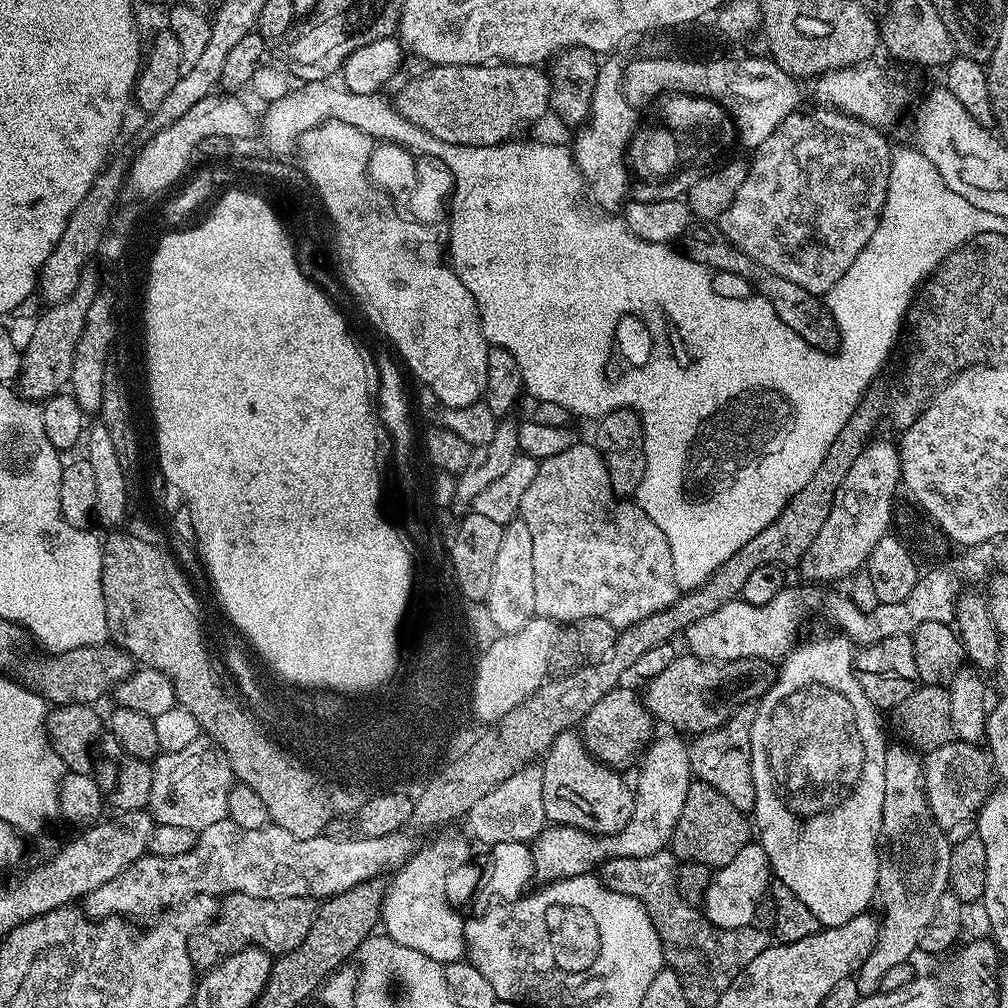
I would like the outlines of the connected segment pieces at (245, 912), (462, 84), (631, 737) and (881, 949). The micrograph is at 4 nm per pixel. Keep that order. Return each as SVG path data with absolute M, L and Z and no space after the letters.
M243 892L231 893L222 904L222 916L228 920L217 918L207 925L208 936L197 934L189 938L188 949L192 967L196 970L216 967L233 947L232 936L260 936L259 943L272 954L294 950L304 941L306 934L310 934L310 926L316 917L317 907L317 901L311 896L298 898L277 896L275 900L270 898L257 900L255 896L246 896Z
M437 64L425 67L421 76L416 76L397 96L394 103L397 110L414 126L450 142L459 149L466 146L494 146L511 141L519 128L548 116L551 102L549 73L543 67L530 64Z
M614 687L603 695L587 712L580 724L584 745L597 760L608 767L622 767L621 765L633 756L640 742L645 743L649 739L648 732L652 724L654 725L654 717L645 709L641 695L624 687Z
M889 743L886 747L886 789L892 792L892 796L888 796L888 808L900 808L900 812L896 812L896 824L892 824L892 832L900 832L900 840L904 840L904 852L896 856L904 868L900 868L896 876L884 876L884 892L879 895L884 904L880 938L870 958L866 958L854 977L861 997L875 996L880 991L882 978L886 978L886 973L892 967L909 963L913 959L911 956L918 952L926 926L930 926L930 918L934 918L934 906L938 906L938 898L949 891L952 844L928 808L921 753L907 743L899 743Z

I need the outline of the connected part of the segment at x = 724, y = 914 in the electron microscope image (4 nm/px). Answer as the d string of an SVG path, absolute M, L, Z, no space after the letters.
M758 842L742 846L740 853L726 866L715 869L710 886L702 901L702 911L719 928L746 928L754 918L755 907L766 896L773 879L772 867L766 850Z

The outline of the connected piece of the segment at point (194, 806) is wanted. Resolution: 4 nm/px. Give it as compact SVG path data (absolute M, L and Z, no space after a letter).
M201 738L190 742L183 750L161 752L151 765L147 811L151 812L156 824L186 826L186 830L199 834L206 826L228 819L230 790L234 783L232 767L211 740Z

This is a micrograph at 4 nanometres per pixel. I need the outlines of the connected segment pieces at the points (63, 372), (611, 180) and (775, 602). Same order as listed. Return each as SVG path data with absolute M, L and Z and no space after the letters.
M81 271L76 289L65 300L58 300L47 305L48 308L36 320L32 328L32 337L28 348L22 352L22 367L18 377L18 388L27 399L43 402L50 396L57 395L60 388L72 379L72 367L76 357L78 338L82 338L82 326L86 326L86 310L97 295L97 273Z
M608 60L599 65L597 70L596 89L593 92L591 112L586 123L577 131L576 144L574 143L574 155L576 157L576 168L580 171L580 179L586 185L587 195L592 195L594 203L600 210L619 209L617 203L621 193L624 192L624 184L630 179L630 171L621 168L620 154L626 152L628 144L633 138L633 132L638 128L636 122L637 109L625 96L620 96L621 90L625 87L625 65L616 60Z
M791 590L770 598L762 606L747 604L737 598L726 606L706 614L686 630L691 655L702 660L772 660L783 657L797 643L796 627L800 624L800 600Z

